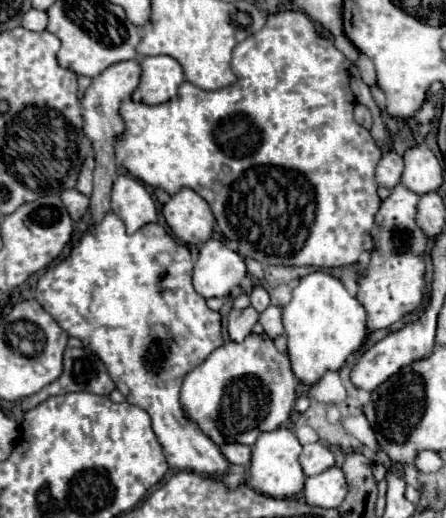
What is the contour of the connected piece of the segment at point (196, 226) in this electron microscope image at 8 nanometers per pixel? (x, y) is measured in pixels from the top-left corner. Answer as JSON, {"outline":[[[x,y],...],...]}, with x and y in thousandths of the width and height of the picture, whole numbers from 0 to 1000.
{"outline":[[[404,365],[363,400],[372,431],[417,469],[462,465],[475,454],[480,415],[466,392],[430,365]]]}

